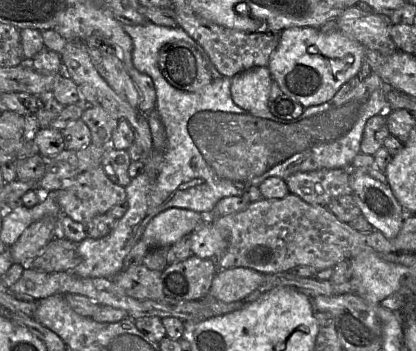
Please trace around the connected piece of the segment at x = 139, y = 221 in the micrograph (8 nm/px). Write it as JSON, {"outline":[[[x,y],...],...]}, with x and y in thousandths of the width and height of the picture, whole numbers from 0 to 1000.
{"outline":[[[361,63],[341,71],[296,71],[320,123],[317,174],[325,194],[361,217],[375,259],[375,316],[399,376],[399,416],[380,430],[370,422],[349,450],[346,490],[320,507],[300,533],[308,595],[281,630],[272,658],[240,681],[207,675],[185,695],[192,749],[168,775],[190,789],[272,795],[298,766],[298,741],[315,707],[339,681],[356,635],[382,607],[409,593],[462,598],[486,613],[507,610],[519,578],[541,561],[579,558],[601,530],[623,530],[647,504],[680,513],[714,490],[767,481],[841,481],[856,442],[865,436],[875,365],[887,336],[925,325],[930,285],[923,236],[913,217],[892,205],[875,225],[849,219],[786,291],[750,299],[712,339],[683,342],[649,316],[594,316],[570,302],[555,276],[555,222],[514,225],[490,251],[452,262],[411,242],[380,188],[385,137],[413,117],[445,117],[483,131],[435,77],[385,74]]]}

